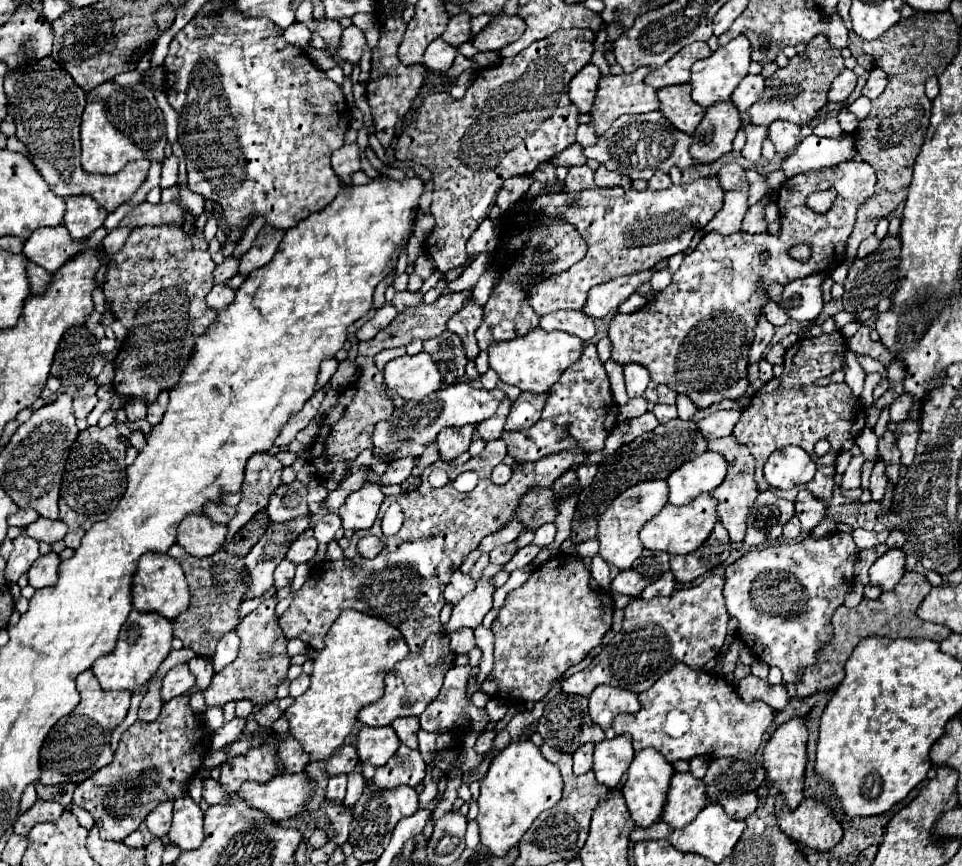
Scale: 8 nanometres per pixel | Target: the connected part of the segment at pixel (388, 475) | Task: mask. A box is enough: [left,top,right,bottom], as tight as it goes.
[380,458,414,484]

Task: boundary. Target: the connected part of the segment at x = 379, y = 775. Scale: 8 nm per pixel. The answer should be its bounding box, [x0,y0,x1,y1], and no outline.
[372,746,426,788]

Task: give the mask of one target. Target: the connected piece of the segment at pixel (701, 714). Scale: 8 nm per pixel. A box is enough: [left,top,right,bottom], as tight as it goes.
[614,664,776,764]

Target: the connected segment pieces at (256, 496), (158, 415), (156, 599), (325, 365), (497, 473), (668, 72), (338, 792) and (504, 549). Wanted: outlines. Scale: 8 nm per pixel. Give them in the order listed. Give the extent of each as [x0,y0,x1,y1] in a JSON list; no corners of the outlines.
[[226,454,282,544],[146,392,168,426],[132,552,190,620],[316,358,339,388],[492,464,512,484],[646,42,710,90],[326,774,346,802],[490,541,519,564]]

